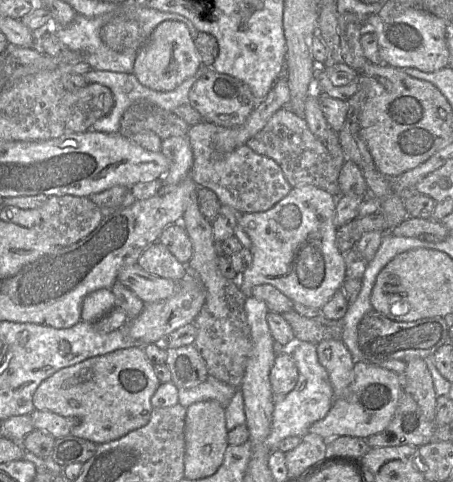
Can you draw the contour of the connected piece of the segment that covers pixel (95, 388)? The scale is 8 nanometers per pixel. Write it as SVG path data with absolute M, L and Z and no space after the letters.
M144 346L117 349L58 370L34 393L35 409L66 417L70 421L72 435L97 444L119 439L145 426L153 410L151 398L161 383Z

